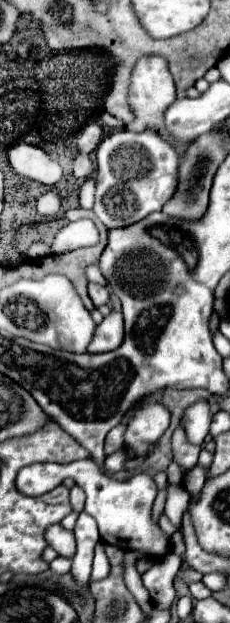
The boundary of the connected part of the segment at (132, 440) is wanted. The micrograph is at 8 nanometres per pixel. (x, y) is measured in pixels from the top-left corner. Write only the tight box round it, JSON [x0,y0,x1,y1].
[124,401,170,457]

